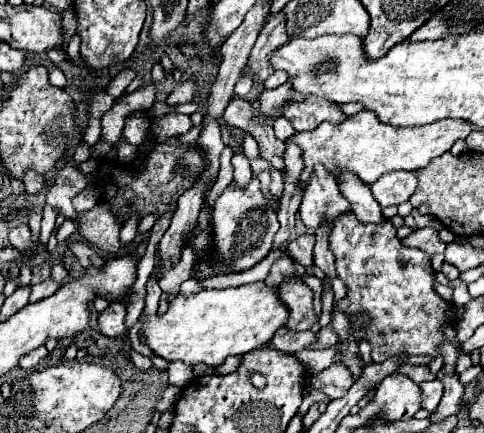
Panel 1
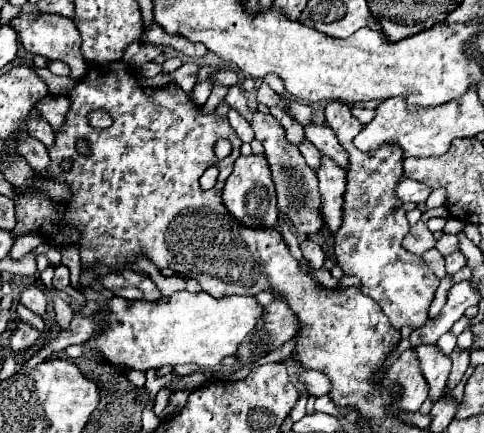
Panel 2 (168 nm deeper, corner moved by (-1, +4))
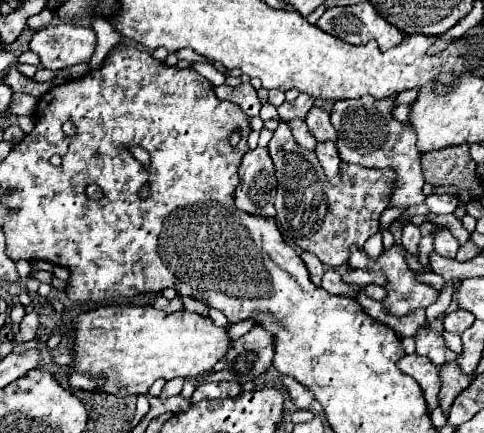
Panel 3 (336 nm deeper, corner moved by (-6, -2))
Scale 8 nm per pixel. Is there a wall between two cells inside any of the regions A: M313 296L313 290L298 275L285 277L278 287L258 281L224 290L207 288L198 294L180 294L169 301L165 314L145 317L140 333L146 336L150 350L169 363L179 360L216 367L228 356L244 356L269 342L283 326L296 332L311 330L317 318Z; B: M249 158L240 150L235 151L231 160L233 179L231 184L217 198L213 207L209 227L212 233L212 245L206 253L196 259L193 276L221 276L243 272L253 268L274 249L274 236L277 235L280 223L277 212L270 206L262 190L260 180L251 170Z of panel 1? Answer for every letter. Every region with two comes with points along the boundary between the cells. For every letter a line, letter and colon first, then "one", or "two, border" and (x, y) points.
A: two, border (278, 287), (278, 295), (289, 312), (284, 325)
B: two, border (254, 175), (245, 187), (238, 188), (231, 184)

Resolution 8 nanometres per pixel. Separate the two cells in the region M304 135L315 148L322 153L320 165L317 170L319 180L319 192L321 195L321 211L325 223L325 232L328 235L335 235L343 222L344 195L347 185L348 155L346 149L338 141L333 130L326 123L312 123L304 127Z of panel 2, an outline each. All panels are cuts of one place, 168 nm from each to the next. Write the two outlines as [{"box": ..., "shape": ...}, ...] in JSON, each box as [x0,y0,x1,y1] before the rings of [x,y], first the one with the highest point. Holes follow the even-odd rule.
[{"box":[304,120,348,171],"shape":[[[313,120],[312,123],[304,127],[304,135],[307,140],[310,140],[311,144],[314,144],[315,148],[318,148],[322,155],[332,158],[339,167],[348,171],[346,149],[342,148],[338,137],[335,136],[333,130],[324,121],[316,124]]]},{"box":[317,155,347,235],"shape":[[[323,155],[317,170],[321,211],[325,232],[335,235],[343,222],[344,195],[347,185],[347,171],[339,167],[332,158]]]}]

